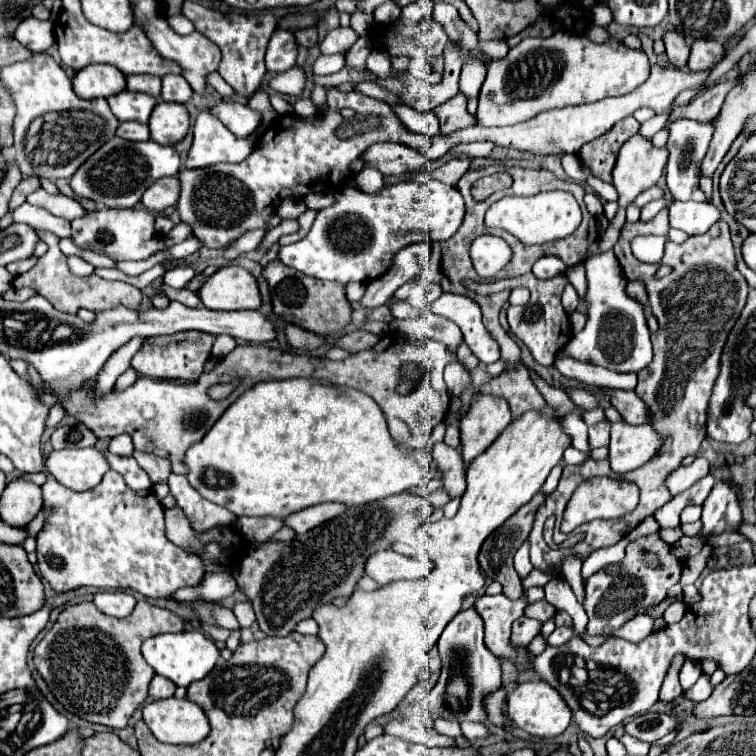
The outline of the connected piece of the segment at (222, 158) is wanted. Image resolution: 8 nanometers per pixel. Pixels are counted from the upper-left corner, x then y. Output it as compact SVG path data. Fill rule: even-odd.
M200 112L194 124L194 142L186 156L186 168L204 168L216 162L242 162L254 148L258 130L248 138L236 138L220 120Z

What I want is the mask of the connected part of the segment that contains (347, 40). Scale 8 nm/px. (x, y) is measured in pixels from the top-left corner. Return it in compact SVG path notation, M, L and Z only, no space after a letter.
M340 28L328 32L328 36L320 42L320 54L336 54L346 52L358 40L358 34L352 28Z

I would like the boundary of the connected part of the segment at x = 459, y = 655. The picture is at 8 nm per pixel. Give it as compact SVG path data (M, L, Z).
M474 606L460 610L452 618L452 622L444 628L444 634L440 636L440 642L438 642L438 654L442 660L442 672L440 672L438 684L424 698L426 712L432 718L444 718L444 720L456 720L456 722L462 722L462 720L484 722L484 720L488 720L484 700L486 700L486 696L490 696L492 692L502 688L502 666L500 666L500 660L484 646L484 622Z

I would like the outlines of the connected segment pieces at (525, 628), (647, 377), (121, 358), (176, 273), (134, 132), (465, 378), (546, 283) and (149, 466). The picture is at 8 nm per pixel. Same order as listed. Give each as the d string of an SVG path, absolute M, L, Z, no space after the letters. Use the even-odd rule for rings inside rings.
M522 616L512 624L512 642L516 642L518 646L528 646L530 640L540 632L542 622Z
M664 208L664 210L660 210L660 212L658 212L658 214L656 214L656 216L654 216L654 218L652 218L652 220L650 220L650 222L634 222L634 224L628 224L628 222L626 222L626 224L624 224L624 228L622 228L622 234L620 234L620 240L618 240L618 242L616 242L616 246L614 246L614 254L616 254L616 258L618 258L618 262L620 262L620 266L622 266L622 270L624 270L624 274L626 274L626 278L640 278L640 280L644 280L644 282L646 282L646 290L648 290L648 302L650 302L650 308L652 308L652 314L654 314L654 316L656 316L656 318L658 318L658 324L660 324L660 328L658 328L658 332L656 332L656 334L652 334L652 344L654 344L654 360L652 360L652 364L648 364L648 366L646 366L646 368L644 368L644 370L640 370L640 372L638 372L638 386L636 386L636 394L638 394L638 396L640 396L640 400L642 400L642 402L644 402L644 404L646 404L646 408L648 408L648 416L650 416L650 426L652 426L652 428L654 428L654 430L656 430L656 432L658 432L658 434L660 434L660 436L662 436L662 446L660 446L660 450L658 450L658 452L656 452L656 458L652 458L652 460L650 460L650 462L646 462L646 464L644 464L644 466L640 466L640 468L636 468L636 470L632 470L632 472L628 472L628 474L624 474L624 476L622 476L622 480L628 480L628 482L634 482L634 484L638 484L638 488L640 488L640 504L638 504L638 508L636 508L636 510L634 510L634 512L630 512L630 514L626 514L626 516L622 516L622 518L616 518L616 520L592 520L592 522L588 522L588 524L584 524L584 526L578 526L578 528L576 528L576 530L574 530L574 532L572 532L572 534L578 534L578 532L582 532L582 534L584 534L584 540L582 540L582 542L578 542L578 544L574 544L574 546L572 546L572 548L568 548L568 550L552 550L552 548L550 548L550 546L548 546L548 544L546 544L546 542L544 542L544 536L542 536L542 526L544 526L544 522L546 522L546 518L548 518L548 516L550 516L550 514L552 514L552 512L554 512L554 514L556 514L556 516L558 516L558 520L560 520L560 518L562 518L562 512L564 512L564 508L566 508L566 504L568 504L568 500L570 500L570 498L572 498L572 494L574 494L574 490L576 490L576 486L580 486L580 484L582 484L582 482L586 482L586 480L588 480L588 478L592 478L592 476L594 476L594 460L592 460L592 458L588 458L588 460L586 460L586 462L584 462L584 464L578 464L578 466L564 466L564 472L562 472L562 478L560 478L560 484L558 484L558 488L556 488L556 490L554 490L554 492L552 492L552 494L550 494L550 496L548 496L548 498L546 498L546 502L544 502L544 504L542 504L542 506L540 506L540 508L538 508L538 512L536 512L536 520L534 520L534 528L532 528L532 532L530 532L530 538L528 538L528 542L530 542L530 560L532 560L532 566L534 566L534 568L538 568L538 570L542 570L542 572L552 572L552 574L554 574L554 576L558 576L558 578L560 578L560 574L562 574L562 562L564 562L564 558L566 558L566 556L570 556L570 554L572 554L572 556L576 556L576 558L580 558L580 560L586 560L586 558L588 558L588 556L590 556L590 554L592 554L592 552L594 552L594 550L598 550L598 548L604 548L604 546L612 546L612 544L616 544L616 542L618 542L618 540L620 540L620 538L624 538L624 536L626 536L626 534L628 534L628 532L630 532L630 530L634 530L634 528L636 528L636 526L638 526L638 524L640 524L640 522L642 522L642 520L644 520L644 518L646 518L646 516L650 516L650 514L654 514L654 510L658 510L658 508L660 508L660 506L664 506L664 504L666 504L666 502L668 502L668 500L670 500L670 494L668 494L668 490L664 490L664 486L662 486L662 484L664 484L664 478L666 478L666 474L668 474L668 472L672 472L672 468L678 468L678 466L680 466L680 462L682 462L682 458L684 458L684 456L686 456L686 454L698 454L698 450L700 450L700 444L702 444L702 440L704 440L704 438L706 438L706 408L708 408L708 398L710 398L710 392L712 392L712 386L714 386L714 380L716 380L716 374L718 374L718 364L720 364L720 350L722 350L722 346L724 346L724 342L726 342L726 336L728 336L728 332L730 332L730 330L732 330L732 326L734 326L734 322L736 322L736 318L738 318L738 316L740 316L740 312L742 312L742 308L744 308L744 304L746 304L746 296L748 296L748 284L746 284L746 282L744 282L744 276L742 276L742 274L740 274L740 272L738 272L738 270L736 270L736 256L734 256L734 248L732 248L732 240L730 240L730 230L728 230L728 224L726 224L726 222L724 222L724 220L718 220L718 222L716 222L716 224L714 224L714 226L712 226L712 228L710 228L710 230L708 230L708 232L706 232L706 234L700 234L700 236L690 236L690 238L688 238L688 240L686 240L686 242L684 242L684 244L674 244L674 242L666 242L666 248L664 248L664 256L662 256L662 260L660 260L660 264L670 264L670 266L672 266L672 268L674 268L674 272L672 272L672 274L670 274L670 276L664 276L664 278L660 278L660 280L658 280L658 278L654 278L654 272L656 272L656 268L658 268L658 264L646 264L646 262L640 262L640 260L638 260L638 258L634 258L634 254L632 254L632 250L630 250L630 242L632 242L632 240L634 240L634 238L636 238L636 236L654 236L654 234L666 234L666 232L668 232L668 210L666 210L666 208ZM710 280L712 280L712 282L714 282L714 280L726 280L726 282L728 282L728 286L726 286L726 288L728 288L728 296L724 296L724 298L722 298L722 294L724 294L724 288L712 288L712 284L710 284ZM724 310L726 310L726 312L728 312L728 316L726 316L726 322L724 322L724 324L722 324L722 328L720 328L720 326L716 326L716 318L718 318L718 316L720 316L720 314L722 314L722 312L724 312Z
M132 338L116 354L112 354L112 358L108 358L108 362L100 372L100 382L96 384L96 398L104 398L112 390L116 378L130 366L132 356L140 350L142 342L144 342L142 338Z
M176 266L176 268L170 268L164 274L164 282L168 286L174 286L174 288L184 288L194 276L196 276L194 268L190 268L190 266Z
M120 122L118 130L116 130L116 136L124 138L124 140L148 140L150 132L148 132L146 124L140 124L140 122Z
M452 362L446 366L444 370L444 380L446 380L446 386L448 386L448 392L452 396L460 396L462 388L468 386L472 380L470 380L470 374L466 374L460 366L460 362Z
M532 272L522 274L512 278L514 286L526 286L530 290L530 302L526 306L508 306L508 324L514 336L518 336L528 350L532 352L534 360L542 366L550 366L554 362L556 352L566 344L570 332L570 322L568 322L568 314L560 304L560 294L564 290L564 286L568 284L568 278L564 274L548 278L548 280L540 280L536 278Z
M134 450L134 458L140 464L140 468L146 470L146 474L150 476L152 482L166 482L168 470L170 470L170 462L168 460L162 460L162 458L154 456L154 454L140 452L140 450Z

